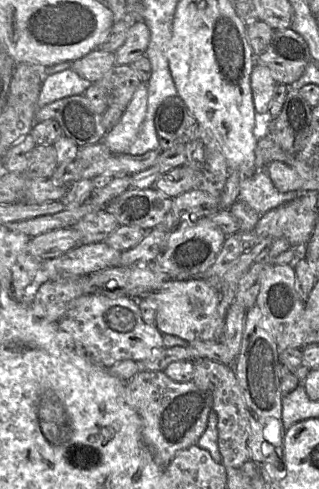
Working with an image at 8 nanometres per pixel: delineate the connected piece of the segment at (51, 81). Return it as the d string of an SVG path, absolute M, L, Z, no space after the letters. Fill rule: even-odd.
M71 68L44 76L38 97L37 110L64 97L82 95L90 85L90 81L81 78Z

